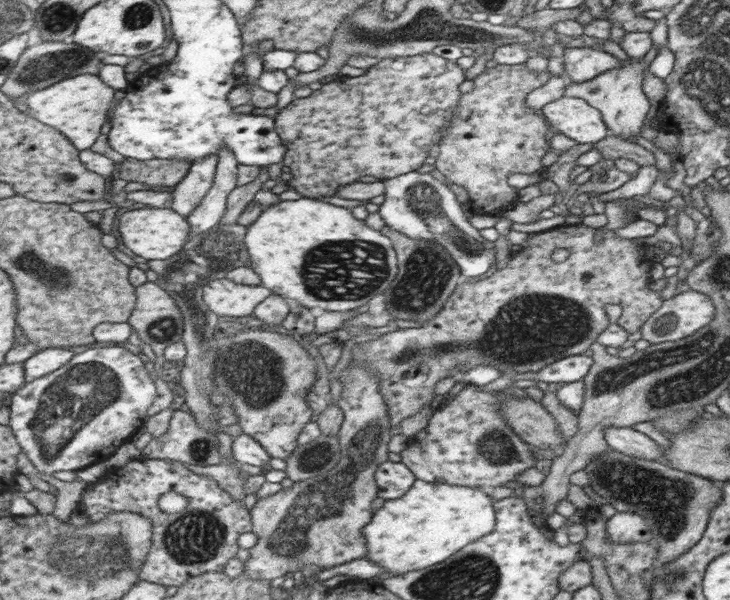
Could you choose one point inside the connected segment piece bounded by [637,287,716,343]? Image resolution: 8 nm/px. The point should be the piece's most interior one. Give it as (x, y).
(686, 312)

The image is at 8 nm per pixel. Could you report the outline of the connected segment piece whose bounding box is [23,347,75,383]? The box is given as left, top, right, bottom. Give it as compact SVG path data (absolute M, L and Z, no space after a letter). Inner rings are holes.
M49 347L48 349L40 350L38 354L29 358L23 364L26 371L26 382L36 381L68 365L75 355L71 350L65 350L65 348Z

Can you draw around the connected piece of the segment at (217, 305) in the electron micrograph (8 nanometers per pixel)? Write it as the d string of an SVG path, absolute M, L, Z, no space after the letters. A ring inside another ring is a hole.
M223 276L219 280L205 279L202 302L218 317L241 318L251 315L255 305L271 293L263 286L247 286L226 280Z

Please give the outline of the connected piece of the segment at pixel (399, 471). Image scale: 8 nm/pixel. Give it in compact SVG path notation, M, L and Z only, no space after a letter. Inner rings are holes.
M396 458L391 459L385 466L381 466L381 470L376 474L379 487L377 496L385 501L399 498L415 480L416 475L404 462L399 462Z

